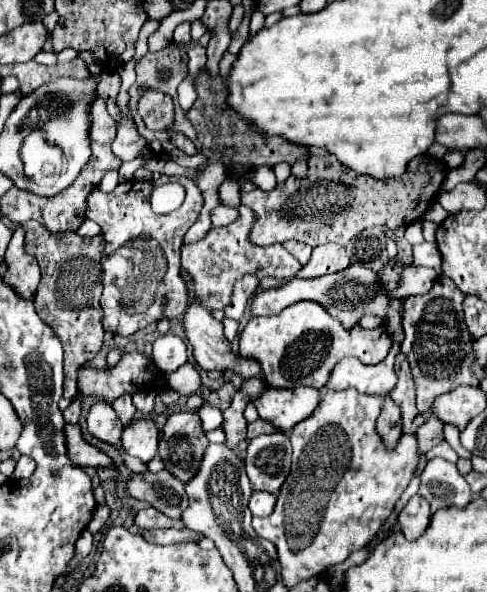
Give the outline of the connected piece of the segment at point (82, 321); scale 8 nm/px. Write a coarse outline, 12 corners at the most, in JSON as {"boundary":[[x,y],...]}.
{"boundary":[[24,223],[34,307],[64,347],[64,399],[102,349],[104,239]]}

